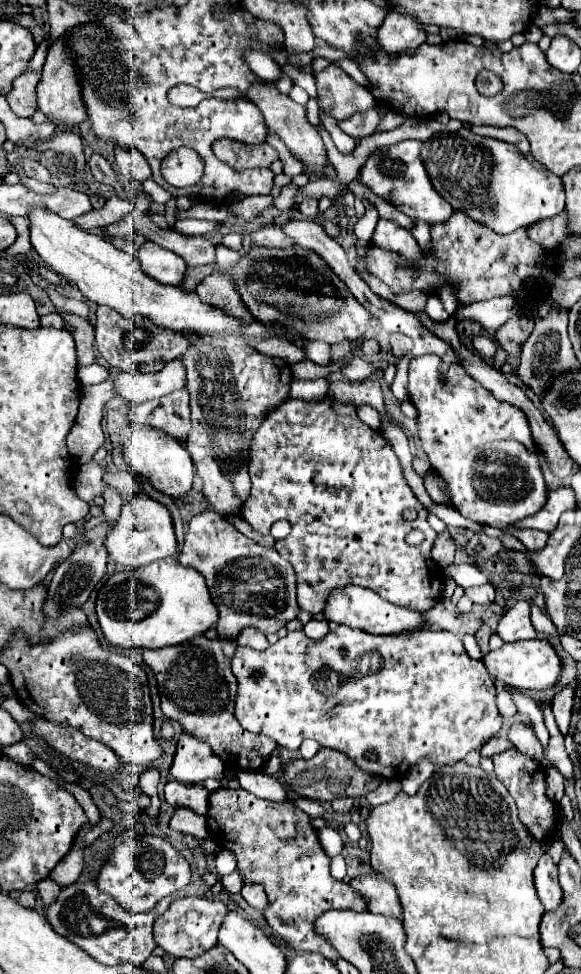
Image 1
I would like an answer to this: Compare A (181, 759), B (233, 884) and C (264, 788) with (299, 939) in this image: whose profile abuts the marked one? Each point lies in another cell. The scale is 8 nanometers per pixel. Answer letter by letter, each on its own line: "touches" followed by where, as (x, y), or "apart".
A: touches (231, 789)
B: touches (240, 876)
C: touches (261, 797)

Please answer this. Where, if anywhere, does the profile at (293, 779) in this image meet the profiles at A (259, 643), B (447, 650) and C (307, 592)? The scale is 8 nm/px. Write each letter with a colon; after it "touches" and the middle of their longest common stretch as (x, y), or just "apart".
A: apart
B: touches (353, 760)
C: apart

